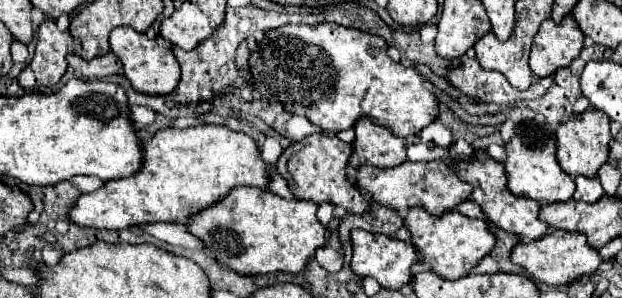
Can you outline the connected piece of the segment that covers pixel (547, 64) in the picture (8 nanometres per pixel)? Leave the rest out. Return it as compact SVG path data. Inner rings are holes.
M565 16L561 20L561 24L555 24L551 18L545 20L541 26L539 26L539 32L535 34L535 40L533 40L533 46L531 46L531 58L529 58L529 64L531 64L531 70L537 74L537 76L549 76L549 74L555 74L557 68L561 66L569 66L573 62L573 58L579 56L583 48L583 32L575 26L575 20L573 16Z

